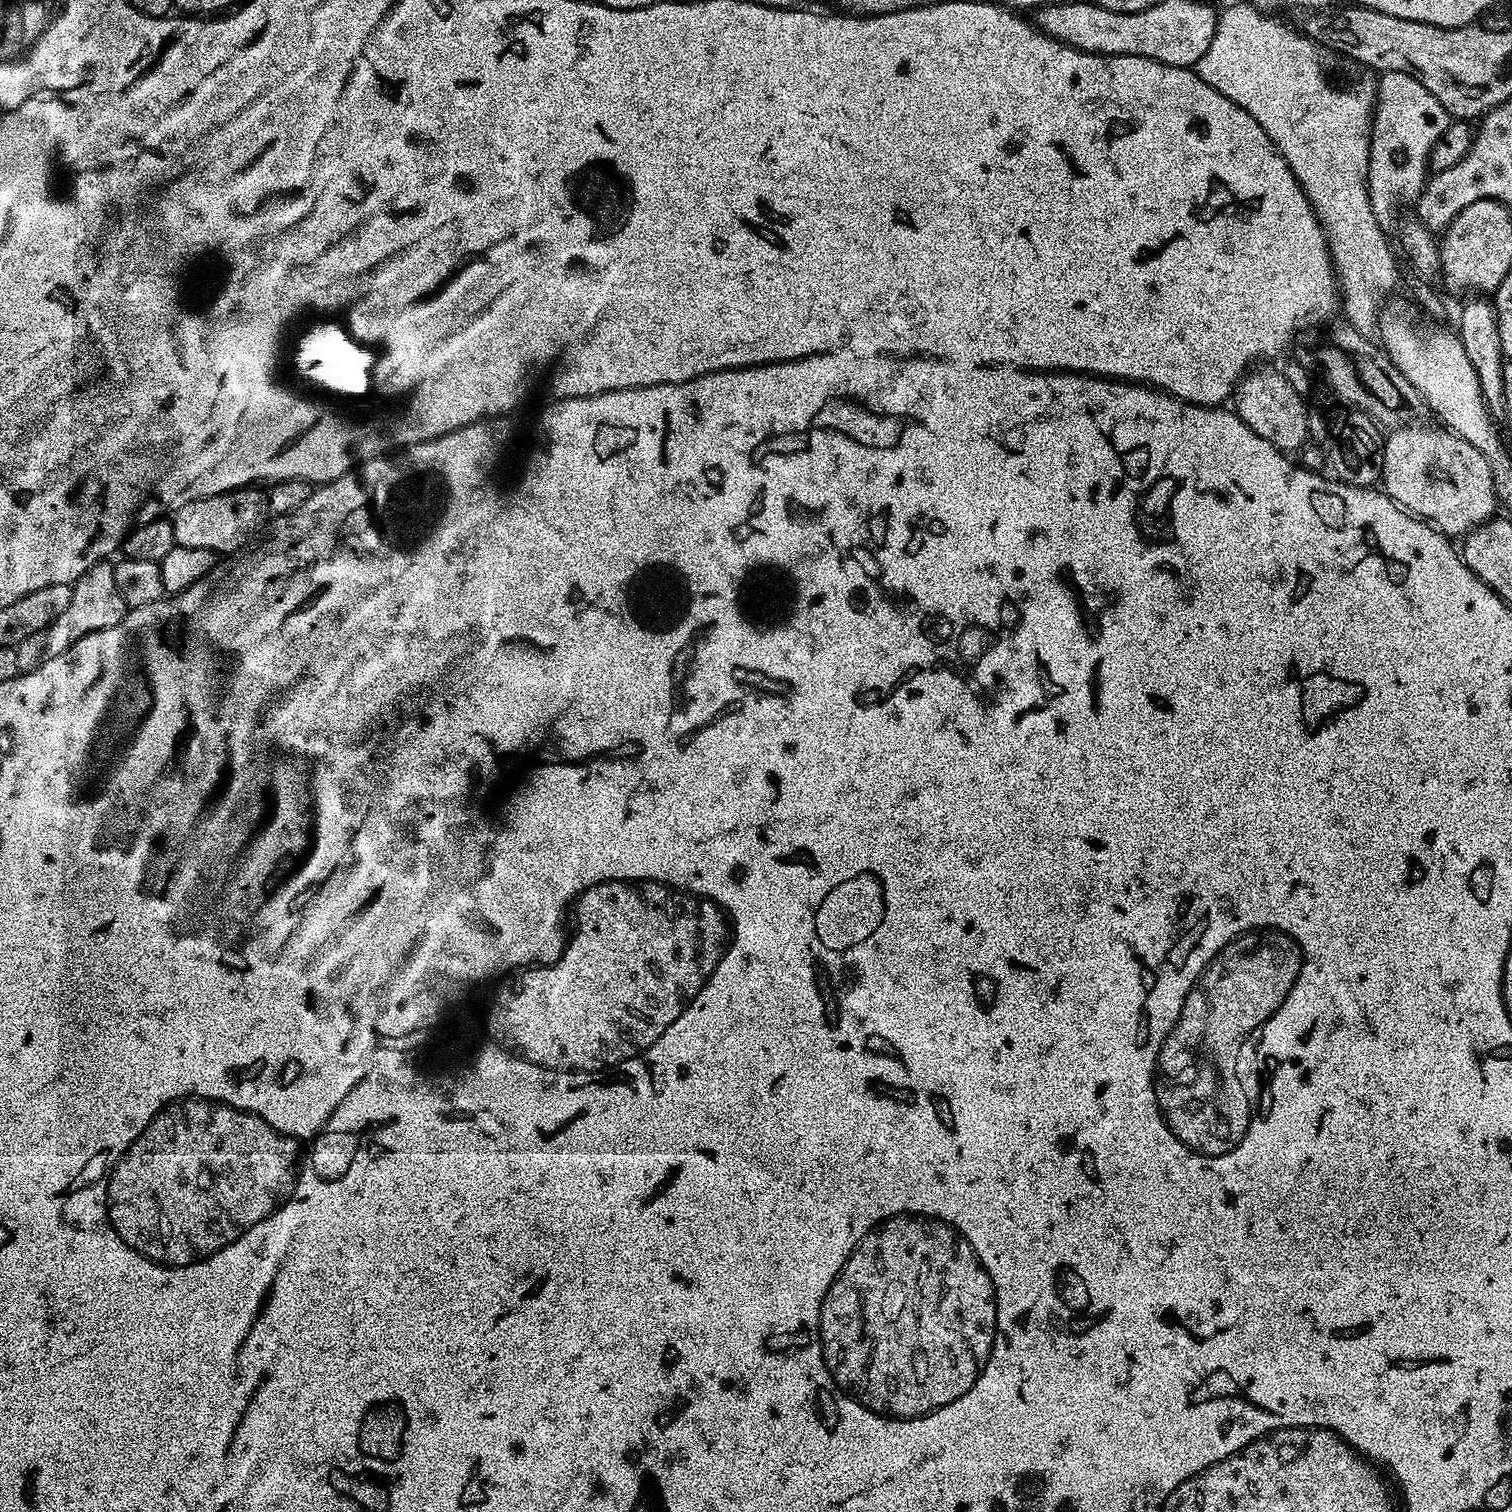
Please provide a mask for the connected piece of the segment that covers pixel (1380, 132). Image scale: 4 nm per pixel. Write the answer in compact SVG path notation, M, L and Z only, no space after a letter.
M1390 71L1381 73L1377 80L1367 192L1375 220L1386 234L1397 225L1396 210L1400 204L1415 201L1427 183L1430 151L1450 126L1452 117L1438 98L1412 75Z

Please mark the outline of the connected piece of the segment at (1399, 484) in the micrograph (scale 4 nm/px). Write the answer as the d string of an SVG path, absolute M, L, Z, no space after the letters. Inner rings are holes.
M1405 426L1387 433L1384 441L1384 457L1380 467L1379 483L1382 491L1406 512L1427 520L1449 538L1460 538L1472 531L1477 524L1491 520L1498 512L1498 501L1486 458L1470 442L1466 442L1455 432L1443 426L1420 428L1424 426Z

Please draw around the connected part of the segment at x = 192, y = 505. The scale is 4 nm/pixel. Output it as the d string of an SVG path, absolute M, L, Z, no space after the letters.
M241 486L233 492L216 492L213 496L186 502L186 506L170 516L176 543L198 546L201 550L214 550L217 554L236 554L247 549L265 531L270 520L268 497L263 491L259 492L260 490L256 486Z

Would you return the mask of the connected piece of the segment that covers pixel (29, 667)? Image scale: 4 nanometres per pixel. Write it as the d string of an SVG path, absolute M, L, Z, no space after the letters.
M101 562L90 566L84 571L72 585L72 597L70 606L51 624L45 632L30 634L26 642L15 647L18 654L18 666L21 672L32 672L42 662L50 658L58 658L74 642L86 638L86 634L94 634L98 630L106 630L110 626L118 626L122 622L124 613L129 609L128 603L118 594L118 582L114 582L114 567L111 563Z

